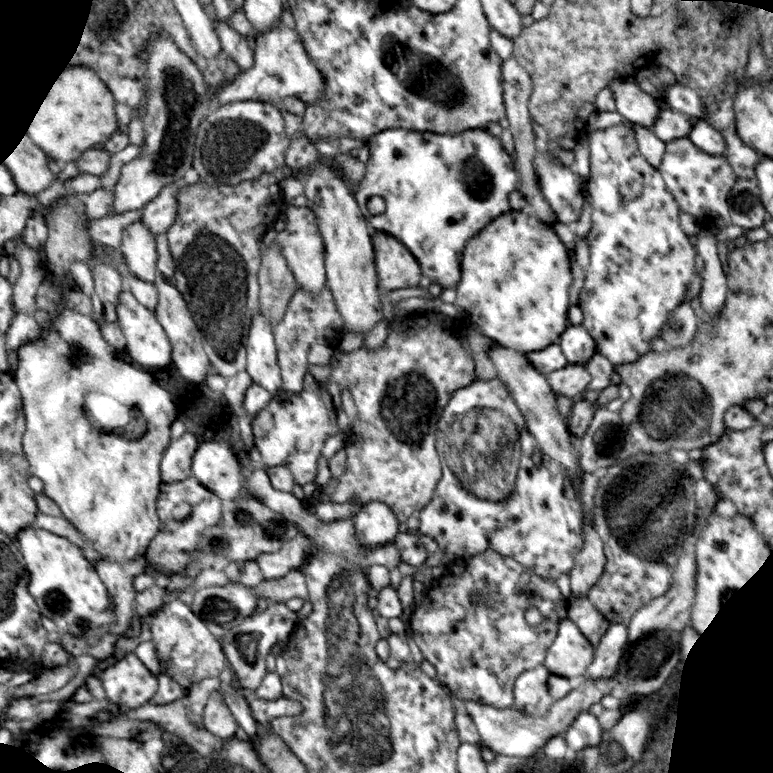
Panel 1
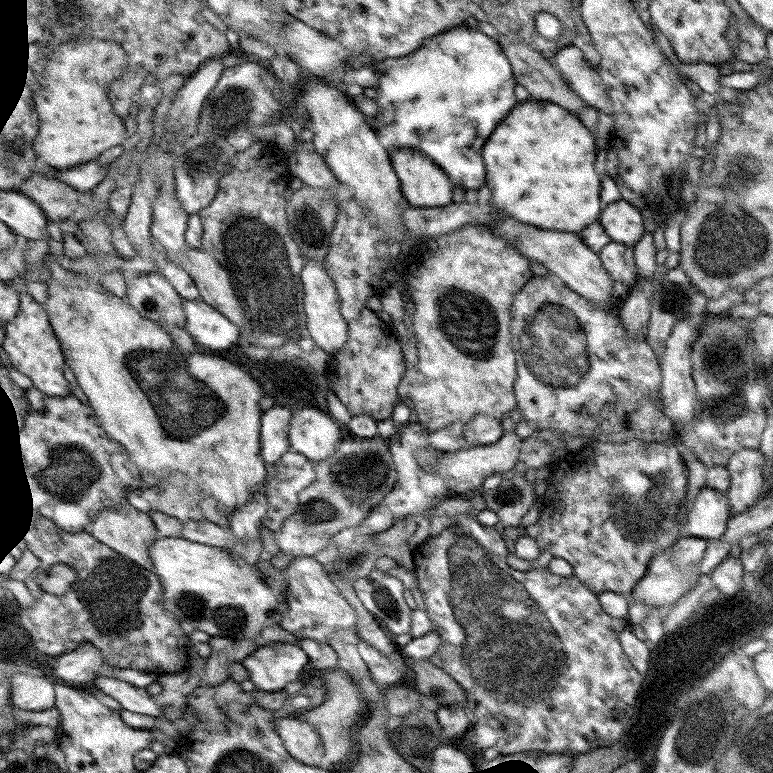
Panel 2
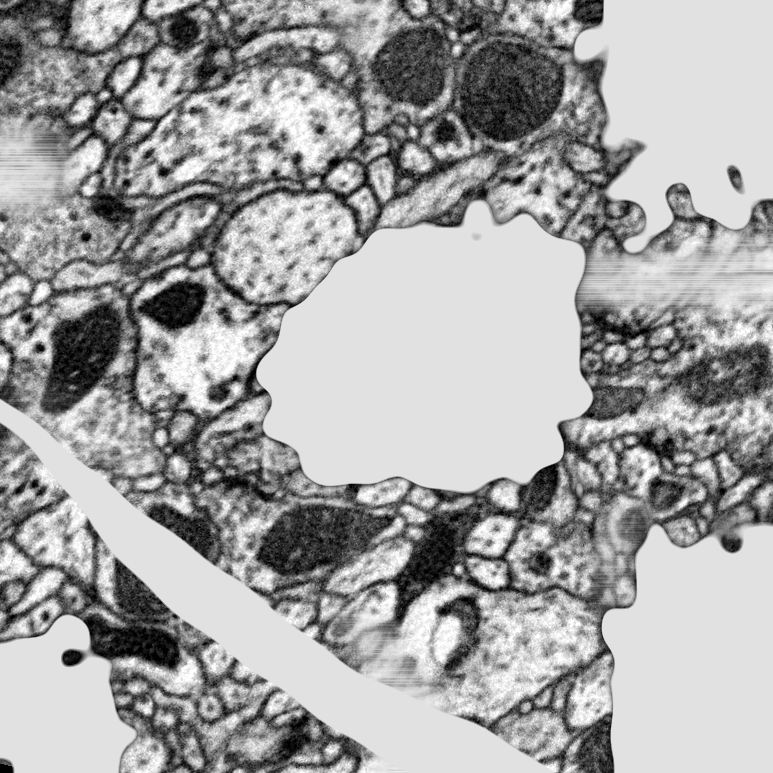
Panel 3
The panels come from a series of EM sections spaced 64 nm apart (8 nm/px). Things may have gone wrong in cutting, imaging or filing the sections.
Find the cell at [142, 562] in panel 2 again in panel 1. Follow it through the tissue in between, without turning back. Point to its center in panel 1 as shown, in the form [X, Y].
[9, 502]

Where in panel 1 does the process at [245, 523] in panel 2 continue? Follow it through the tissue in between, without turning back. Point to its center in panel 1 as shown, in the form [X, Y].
[119, 578]

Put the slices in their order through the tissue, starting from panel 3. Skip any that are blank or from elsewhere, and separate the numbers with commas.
3, 1, 2

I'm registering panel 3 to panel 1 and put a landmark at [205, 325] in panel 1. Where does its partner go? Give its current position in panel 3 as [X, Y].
[357, 546]

